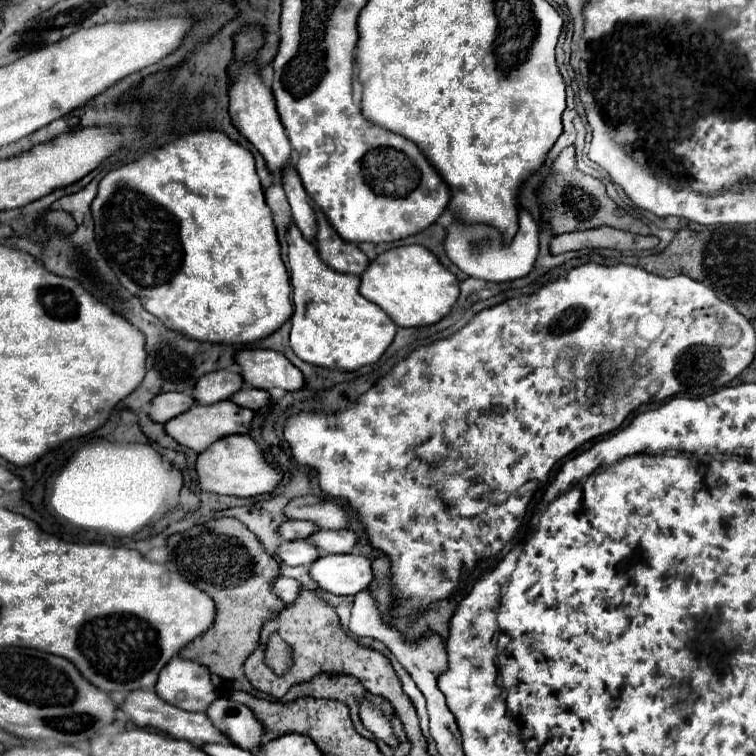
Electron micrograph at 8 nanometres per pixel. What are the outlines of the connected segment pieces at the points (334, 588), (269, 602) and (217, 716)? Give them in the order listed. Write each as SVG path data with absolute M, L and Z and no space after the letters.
M323 555L309 567L319 589L333 595L357 595L371 583L371 563L361 555Z
M231 517L211 519L207 523L193 525L191 529L187 529L183 533L169 535L167 541L169 541L167 547L173 551L173 557L177 561L179 573L191 585L195 585L201 591L205 591L213 599L215 611L217 611L213 625L201 637L193 639L183 651L179 651L179 655L209 667L211 679L215 681L217 689L227 689L227 691L237 689L237 691L247 691L251 695L257 695L259 691L255 691L251 687L251 683L243 675L243 663L245 663L247 655L255 649L263 623L267 619L273 619L285 607L285 603L271 591L271 581L275 577L279 577L279 565L277 565L275 557L265 553L261 541L245 525L241 525L237 519L231 519Z
M221 697L207 707L207 717L211 717L211 723L235 745L247 751L259 747L263 729L251 709L247 709L245 705Z

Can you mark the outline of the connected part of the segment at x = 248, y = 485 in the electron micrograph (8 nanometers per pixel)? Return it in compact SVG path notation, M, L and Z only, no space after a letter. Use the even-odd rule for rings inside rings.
M231 435L223 437L223 441L217 441L211 445L211 449L205 449L201 455L197 455L195 463L197 481L203 491L219 493L219 495L235 495L235 497L253 497L271 493L283 479L283 473L269 467L255 445L255 441L249 435Z

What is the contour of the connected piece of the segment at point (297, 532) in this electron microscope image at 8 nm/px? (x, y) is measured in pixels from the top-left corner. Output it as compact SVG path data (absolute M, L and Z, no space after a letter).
M285 521L279 527L279 535L285 541L291 541L291 539L307 539L315 531L319 531L319 527L313 525L311 521Z

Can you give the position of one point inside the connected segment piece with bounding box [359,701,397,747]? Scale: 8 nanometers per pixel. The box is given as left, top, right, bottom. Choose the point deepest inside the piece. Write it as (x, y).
(376, 722)

